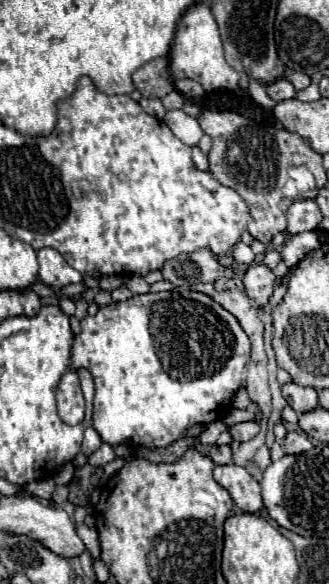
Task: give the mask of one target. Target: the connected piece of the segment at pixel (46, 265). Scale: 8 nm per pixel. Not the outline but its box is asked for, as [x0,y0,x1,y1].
[37,248,83,288]

